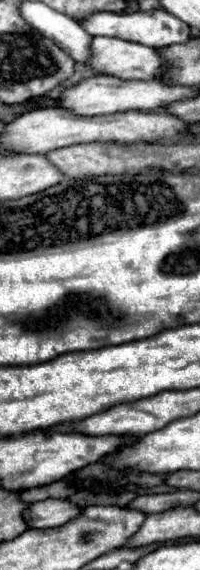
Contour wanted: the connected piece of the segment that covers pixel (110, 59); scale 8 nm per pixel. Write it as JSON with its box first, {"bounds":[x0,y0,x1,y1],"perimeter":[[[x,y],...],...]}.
{"bounds":[86,36,162,80],"perimeter":[[[94,36],[86,66],[98,74],[124,80],[152,80],[162,70],[162,58],[154,48],[136,42]]]}

